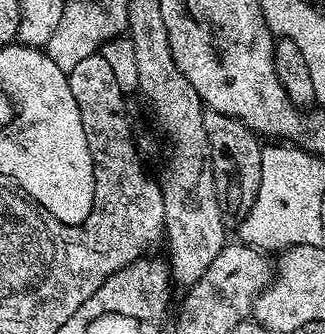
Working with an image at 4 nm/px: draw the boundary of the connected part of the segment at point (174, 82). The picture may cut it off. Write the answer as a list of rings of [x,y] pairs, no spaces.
[[[145,43],[141,45],[141,65],[139,65],[139,95],[149,102],[153,110],[153,119],[165,138],[165,148],[161,151],[161,179],[159,186],[165,210],[164,238],[169,239],[167,262],[172,278],[182,283],[182,288],[193,286],[207,265],[219,257],[224,249],[226,216],[217,200],[217,190],[211,169],[207,129],[203,129],[203,117],[206,106],[201,102],[195,85],[175,65],[171,47],[163,43]]]

